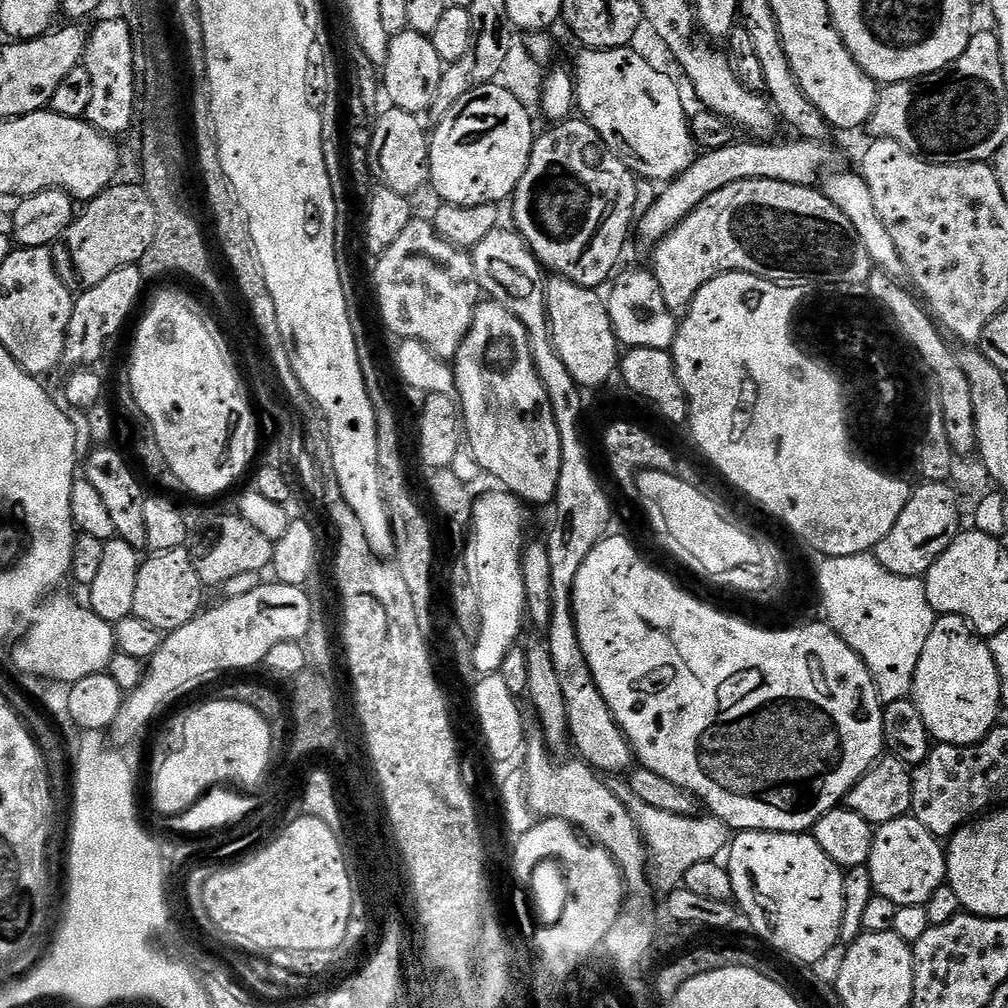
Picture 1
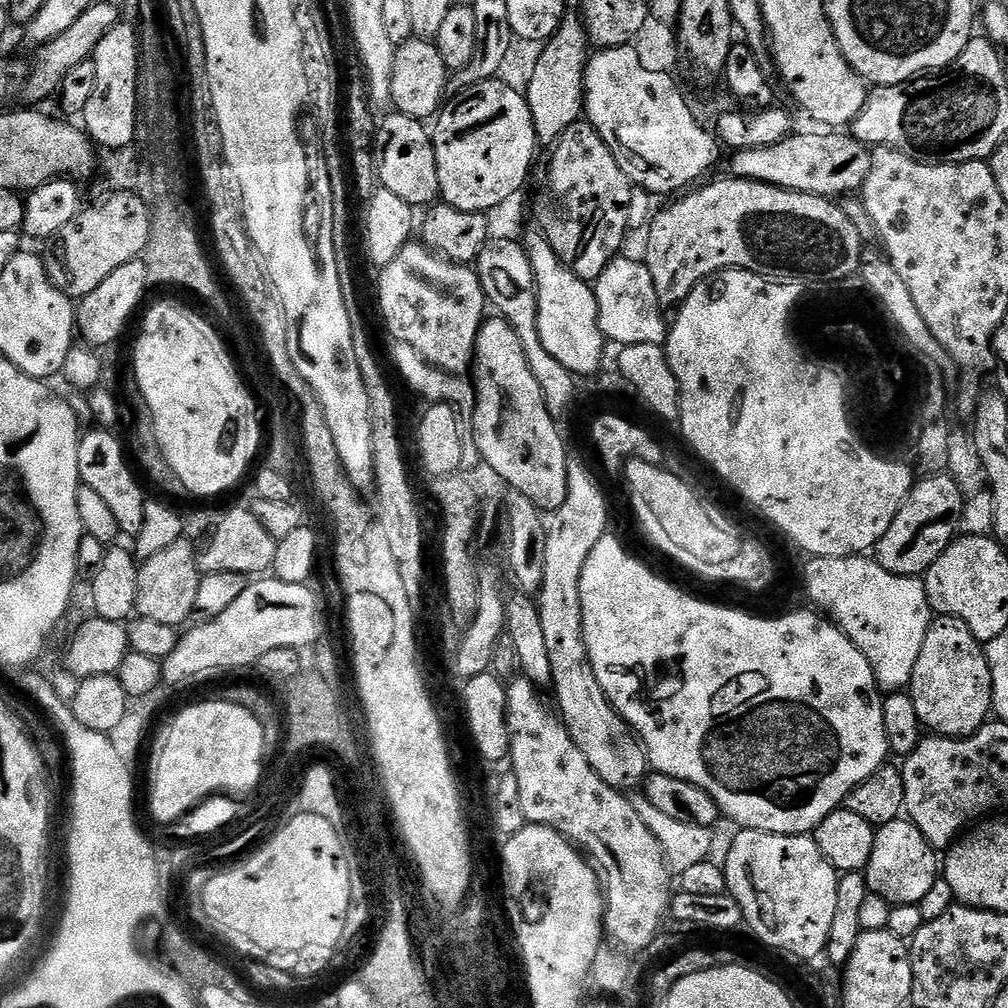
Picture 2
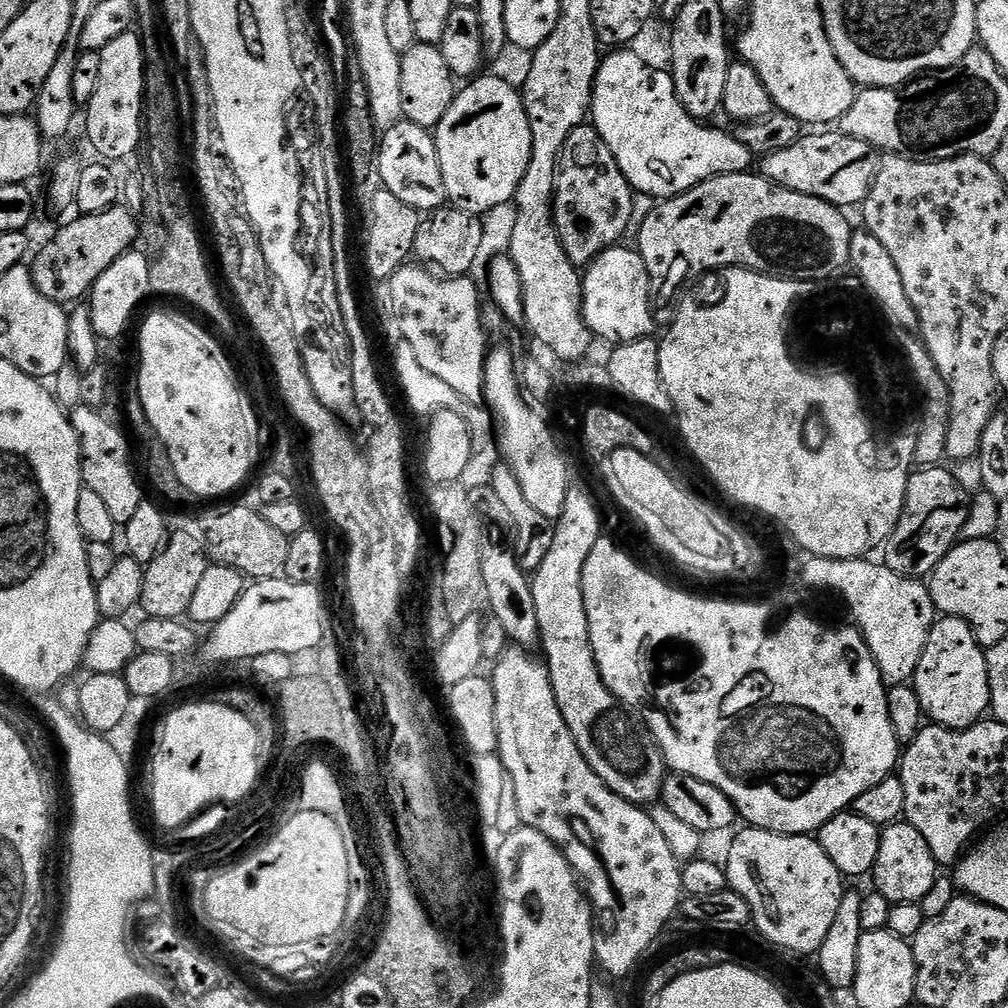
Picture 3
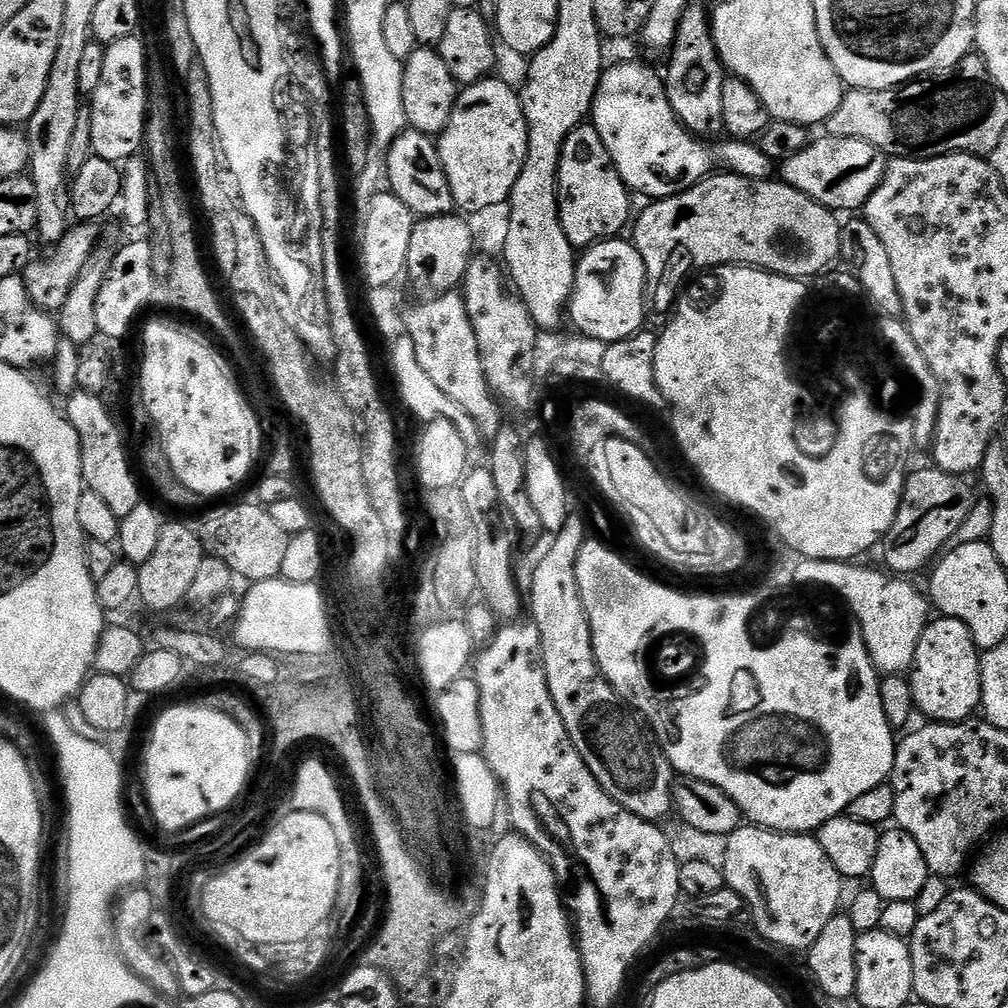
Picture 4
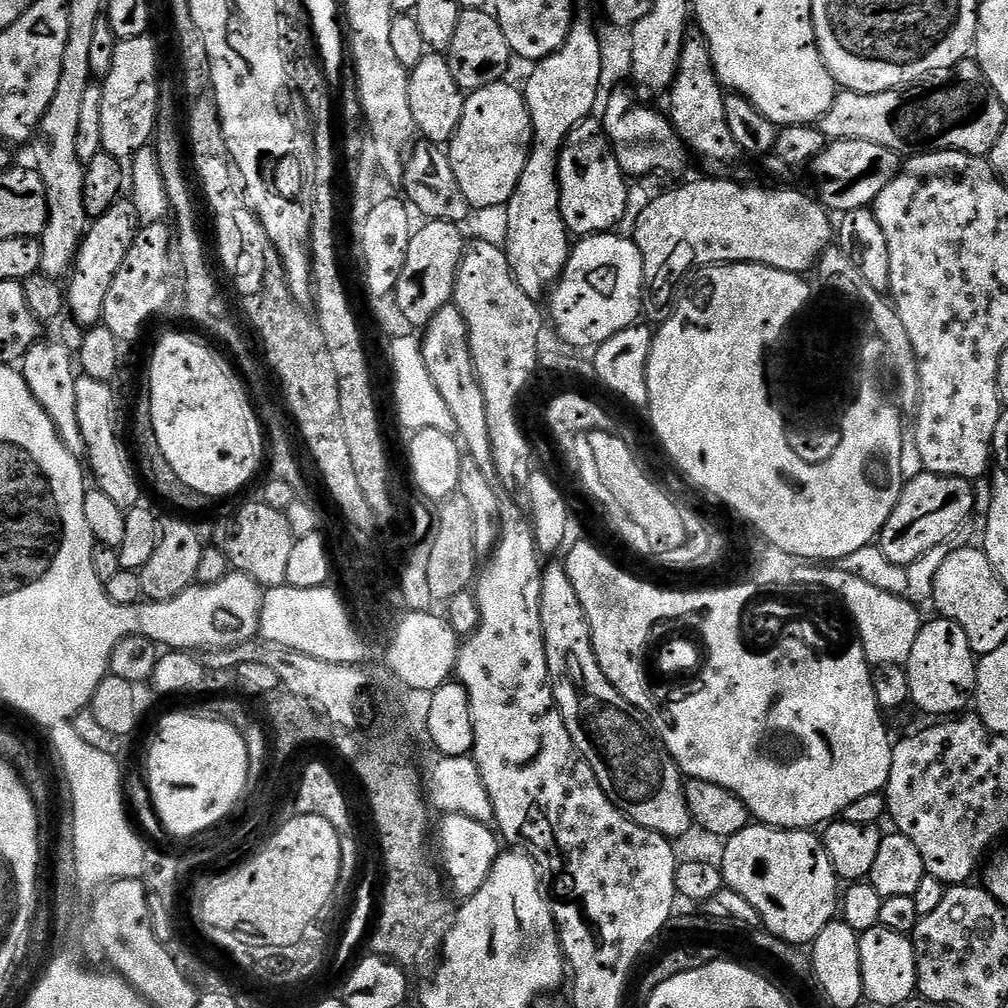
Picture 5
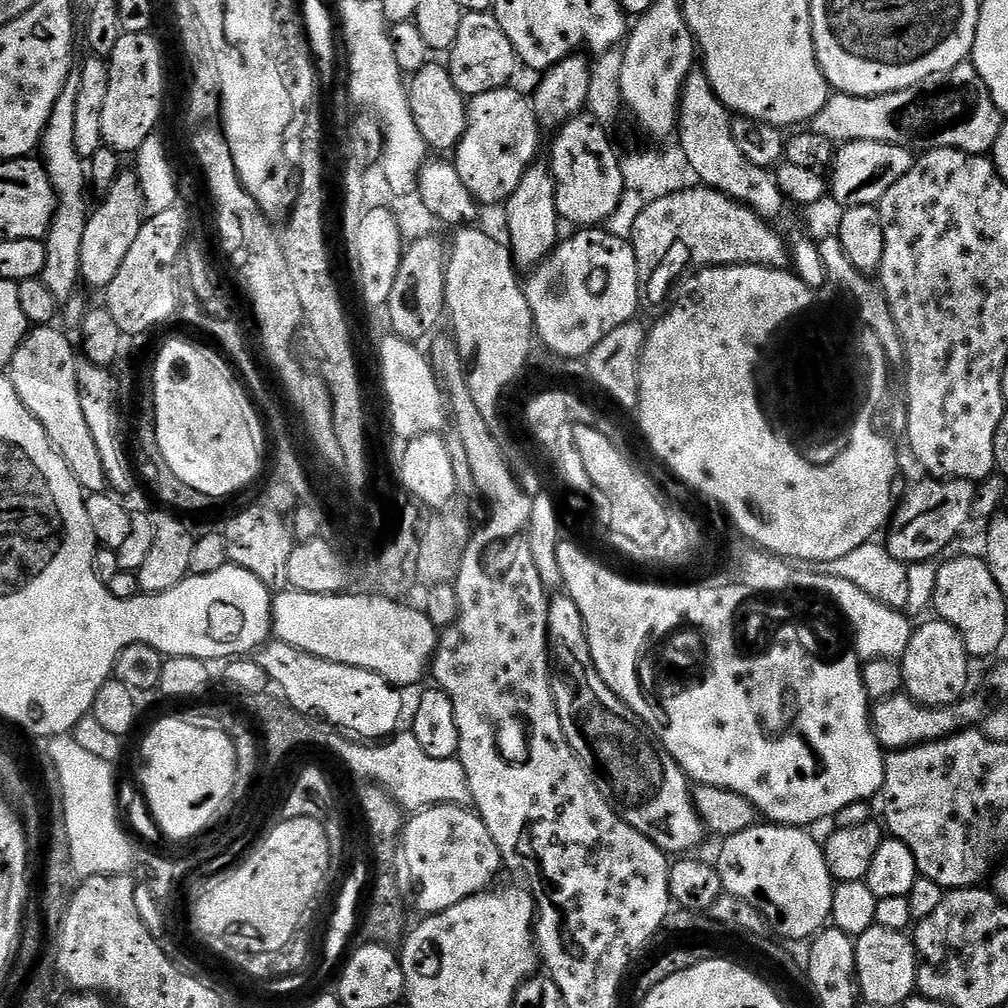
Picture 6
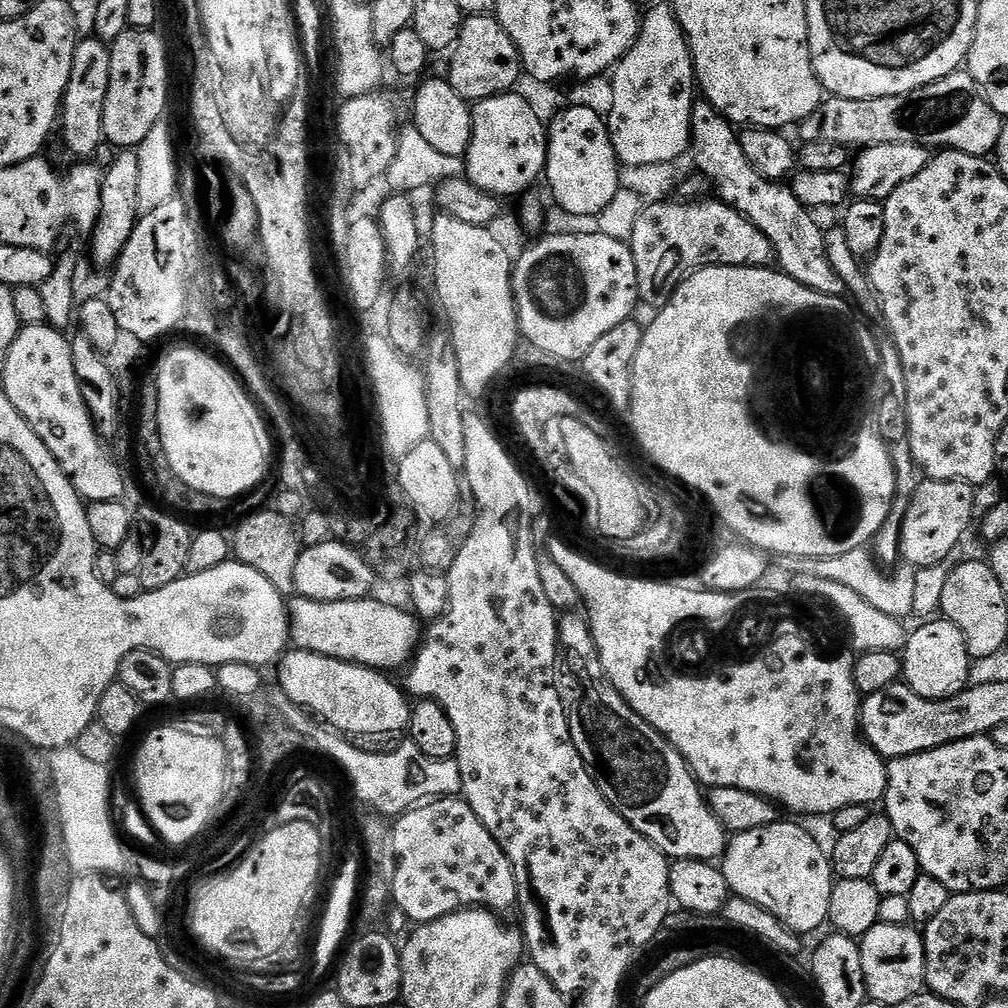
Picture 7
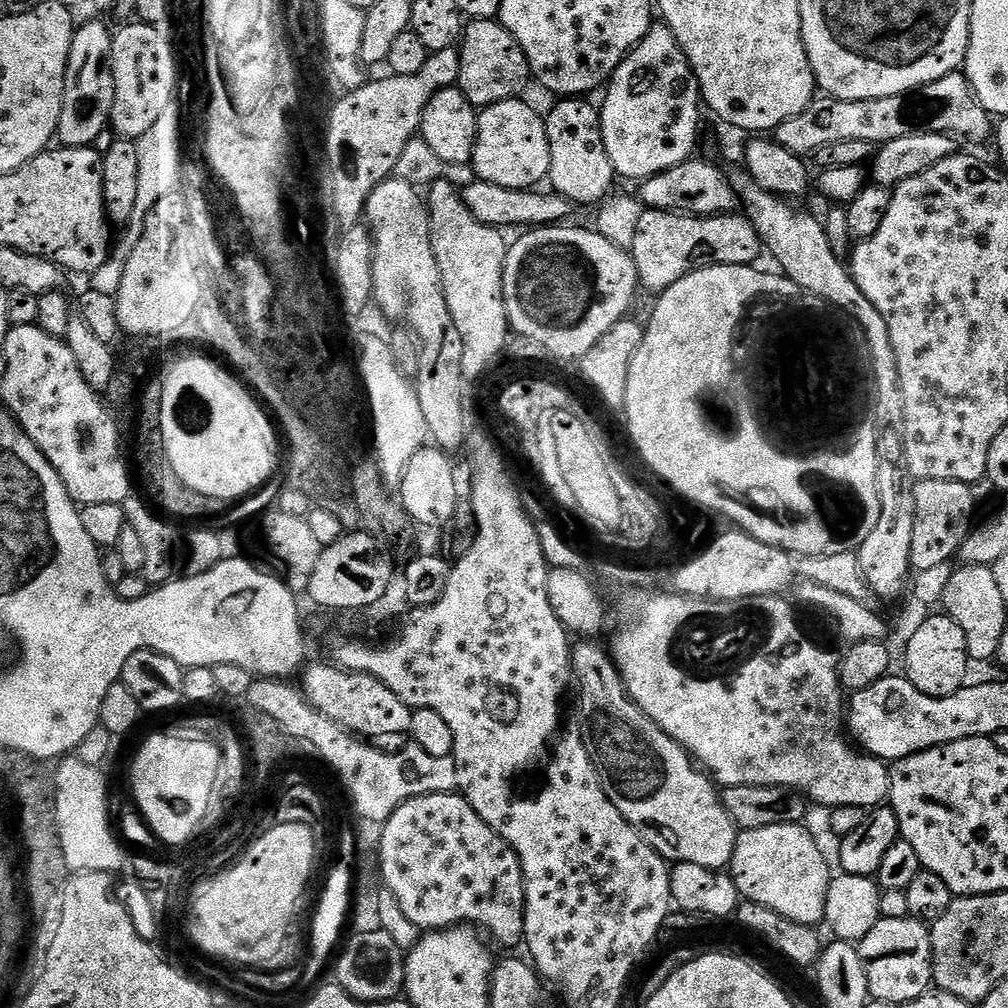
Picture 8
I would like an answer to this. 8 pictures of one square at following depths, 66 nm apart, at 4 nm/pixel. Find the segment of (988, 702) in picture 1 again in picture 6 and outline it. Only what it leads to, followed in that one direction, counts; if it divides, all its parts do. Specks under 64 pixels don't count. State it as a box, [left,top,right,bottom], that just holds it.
[899,618,970,708]

